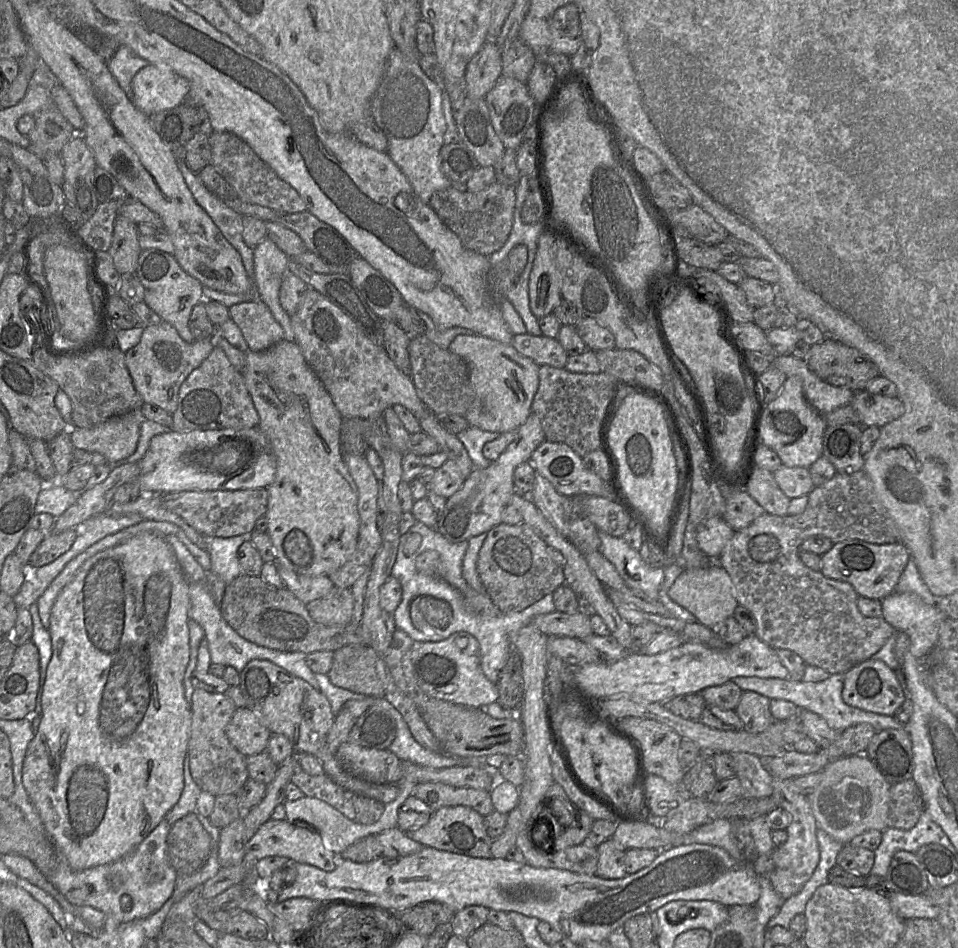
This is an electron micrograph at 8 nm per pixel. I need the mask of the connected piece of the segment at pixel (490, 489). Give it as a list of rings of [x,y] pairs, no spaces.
[[[531,413],[524,424],[517,429],[516,438],[498,459],[486,468],[474,469],[462,487],[446,500],[444,511],[438,517],[436,530],[448,541],[457,543],[487,533],[501,524],[503,509],[509,504],[514,493],[517,493],[513,481],[515,469],[520,464],[530,461],[532,453],[545,440],[539,417]]]

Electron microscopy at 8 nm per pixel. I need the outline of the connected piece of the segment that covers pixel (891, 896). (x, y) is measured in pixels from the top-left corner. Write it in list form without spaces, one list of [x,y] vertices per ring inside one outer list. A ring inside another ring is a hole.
[[[888,892],[886,895],[896,915],[902,920],[927,918],[936,920],[939,908],[924,894],[905,895],[898,892]]]

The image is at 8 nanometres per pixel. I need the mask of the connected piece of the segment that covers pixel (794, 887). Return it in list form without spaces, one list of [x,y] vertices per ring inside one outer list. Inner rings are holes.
[[[773,779],[772,784],[773,793],[771,797],[778,802],[780,808],[789,813],[790,824],[786,829],[788,839],[773,851],[775,867],[768,878],[774,890],[784,900],[787,900],[802,889],[819,863],[820,851],[816,836],[818,826],[807,796],[797,792],[793,779]]]

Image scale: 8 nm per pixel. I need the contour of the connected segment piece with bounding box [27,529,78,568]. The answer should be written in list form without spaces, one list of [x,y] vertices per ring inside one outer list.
[[[68,529],[60,533],[46,533],[45,538],[31,554],[28,560],[29,568],[39,568],[52,563],[66,553],[77,538],[76,529]]]

